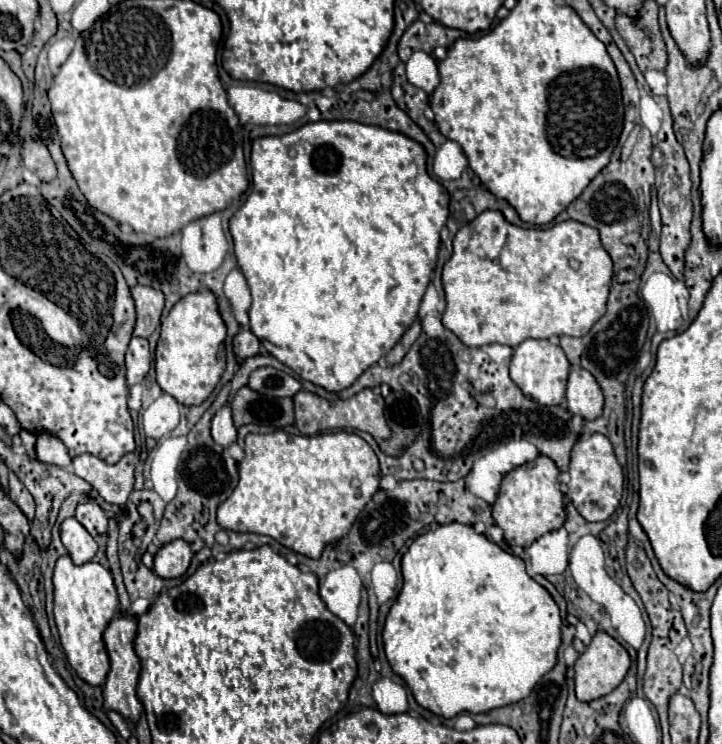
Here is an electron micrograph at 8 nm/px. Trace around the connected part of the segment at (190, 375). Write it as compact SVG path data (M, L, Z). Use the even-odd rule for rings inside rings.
M197 290L183 296L161 322L161 336L155 350L157 384L163 392L175 396L185 406L201 404L213 392L225 370L225 336L227 326L211 290Z

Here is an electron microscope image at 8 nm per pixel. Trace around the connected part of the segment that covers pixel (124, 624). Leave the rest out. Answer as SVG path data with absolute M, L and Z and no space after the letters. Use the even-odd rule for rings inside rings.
M119 616L107 626L105 636L103 636L107 652L109 652L109 660L111 660L111 670L103 684L103 706L105 706L105 710L115 710L129 722L137 722L141 716L141 702L137 698L137 680L139 680L141 664L139 664L139 658L133 648L135 634L137 634L135 618Z

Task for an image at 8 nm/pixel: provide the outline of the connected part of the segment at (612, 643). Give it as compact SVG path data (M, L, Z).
M597 632L591 640L591 644L587 646L587 650L579 656L579 660L575 662L575 692L577 692L577 700L587 702L587 700L595 700L599 696L607 696L607 692L615 690L627 670L631 666L631 658L627 654L627 650L607 632Z

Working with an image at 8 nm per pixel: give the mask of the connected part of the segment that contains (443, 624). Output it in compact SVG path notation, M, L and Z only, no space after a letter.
M451 522L417 536L403 554L403 588L389 610L385 630L383 630L383 644L387 646L387 660L393 672L407 682L419 706L443 718L453 718L463 710L471 714L479 714L479 712L489 712L493 708L509 706L527 698L535 688L535 684L541 680L541 676L545 676L557 664L557 650L561 646L561 616L551 594L525 572L525 564L521 558L505 552L495 542L491 542L485 534L477 534L473 526Z

